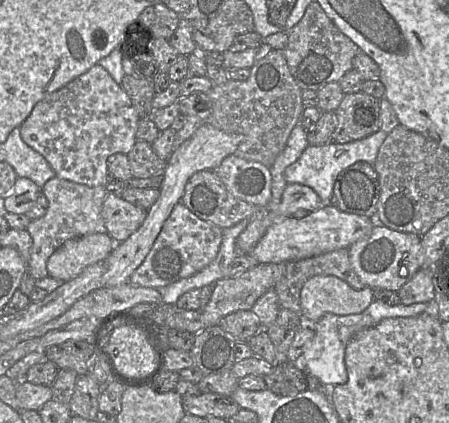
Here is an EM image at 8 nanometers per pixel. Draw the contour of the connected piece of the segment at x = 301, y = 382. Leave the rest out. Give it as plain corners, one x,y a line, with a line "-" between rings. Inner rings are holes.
297,363
274,364
273,372
263,378
266,389
279,396
294,396
308,389
308,374

